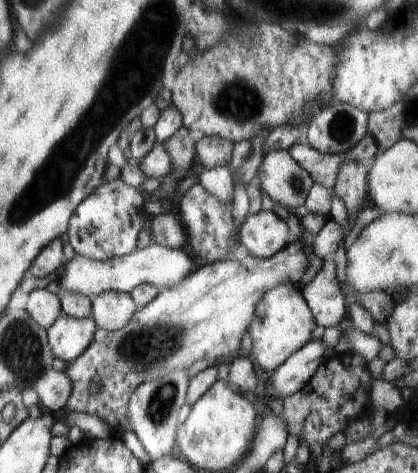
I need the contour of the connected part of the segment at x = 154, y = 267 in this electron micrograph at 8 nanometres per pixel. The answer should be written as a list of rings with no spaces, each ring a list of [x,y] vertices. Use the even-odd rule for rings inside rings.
[[[150,242],[147,247],[139,249],[136,247],[131,253],[105,259],[105,261],[97,261],[83,257],[83,255],[75,255],[71,261],[67,261],[64,271],[56,281],[62,291],[67,293],[78,293],[85,295],[90,300],[97,299],[101,293],[106,291],[118,291],[130,293],[137,285],[155,285],[160,291],[175,287],[181,279],[185,279],[191,273],[191,265],[193,265],[193,255],[189,255],[179,249],[171,249],[163,247],[157,243]]]

